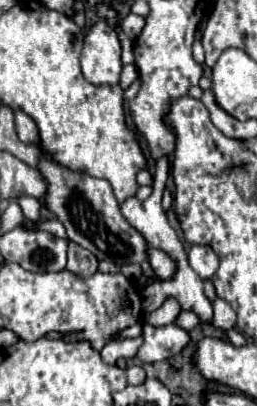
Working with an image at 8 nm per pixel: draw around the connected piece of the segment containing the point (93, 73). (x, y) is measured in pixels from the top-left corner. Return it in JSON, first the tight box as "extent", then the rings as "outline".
{"extent":[81,23,123,85],"outline":[[[97,23],[85,35],[81,53],[83,77],[93,85],[117,85],[123,69],[117,33],[107,23]]]}

